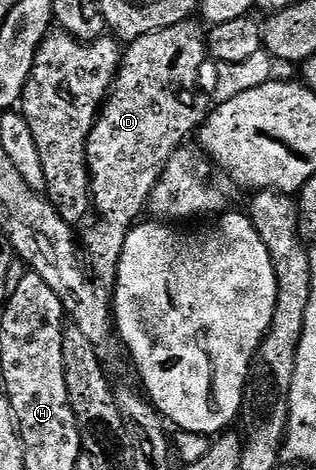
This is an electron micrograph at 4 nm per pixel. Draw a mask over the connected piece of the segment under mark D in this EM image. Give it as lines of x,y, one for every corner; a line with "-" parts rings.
193,19
183,20
176,26
138,36
125,45
122,64
114,78
112,91
97,113
98,121
95,124
93,121
86,137
86,165
90,174
92,204
96,212
98,210
102,215
103,222
110,227
92,229
86,240
94,255
94,268
106,286
113,285
117,277
118,259
126,241
127,229
147,207
150,192
162,177
163,168
170,163
170,155
185,141
182,139
189,132
197,133
201,129
213,109
211,97
190,98
198,82
198,71
201,70
202,63
207,63
208,60
207,33
201,23
194,23

